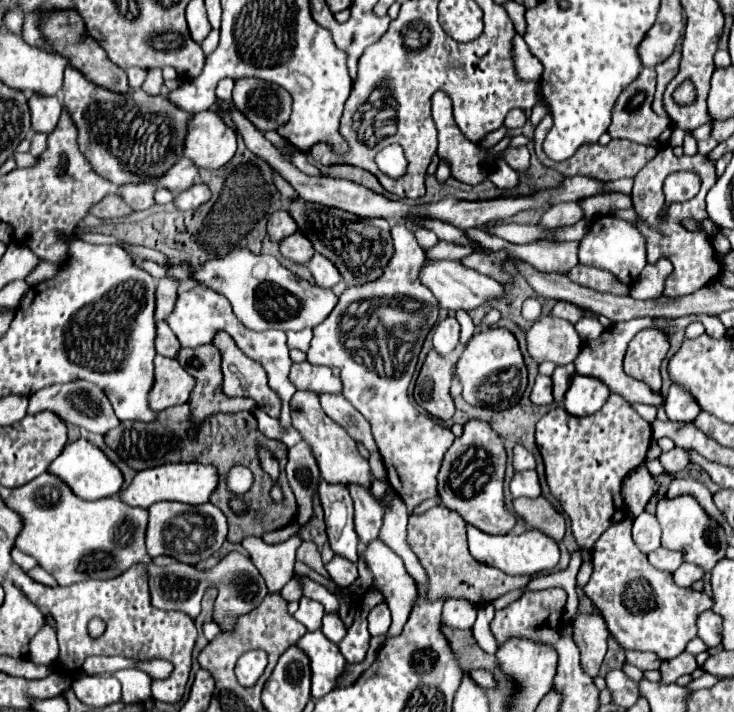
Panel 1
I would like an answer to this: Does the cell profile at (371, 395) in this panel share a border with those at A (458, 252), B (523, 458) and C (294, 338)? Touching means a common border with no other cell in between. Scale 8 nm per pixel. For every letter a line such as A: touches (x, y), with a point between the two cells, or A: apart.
A: touches (425, 254)
B: apart
C: touches (310, 341)

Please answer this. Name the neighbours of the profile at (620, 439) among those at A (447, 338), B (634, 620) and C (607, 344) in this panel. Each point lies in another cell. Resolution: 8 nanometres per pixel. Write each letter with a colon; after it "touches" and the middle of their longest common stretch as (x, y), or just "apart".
A: apart
B: touches (606, 529)
C: touches (622, 396)

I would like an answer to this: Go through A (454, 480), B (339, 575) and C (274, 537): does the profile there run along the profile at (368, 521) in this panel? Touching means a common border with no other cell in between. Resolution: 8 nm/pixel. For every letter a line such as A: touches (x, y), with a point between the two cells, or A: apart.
A: apart
B: apart
C: apart

